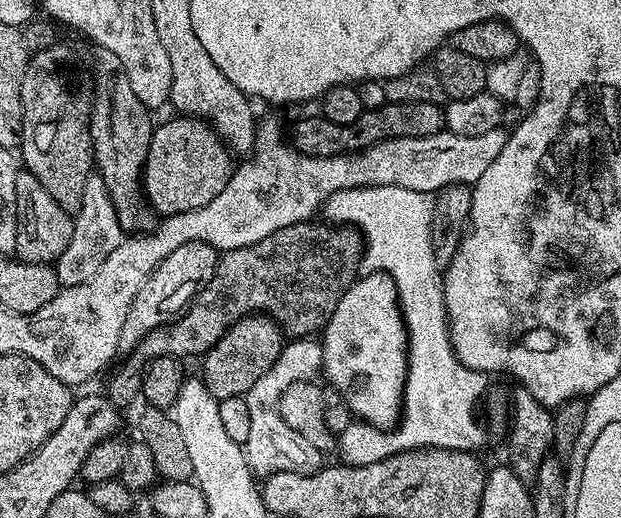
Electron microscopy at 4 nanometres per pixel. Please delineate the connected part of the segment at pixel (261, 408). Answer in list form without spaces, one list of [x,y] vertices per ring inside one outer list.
[[[314,336],[296,338],[283,345],[282,354],[276,360],[276,364],[272,364],[272,368],[268,368],[268,372],[264,372],[264,376],[260,376],[260,380],[256,380],[256,384],[252,384],[252,388],[244,395],[252,419],[250,434],[244,443],[244,449],[248,464],[255,475],[265,476],[276,472],[315,474],[317,470],[322,469],[324,465],[323,451],[312,448],[312,444],[308,444],[308,440],[304,440],[304,436],[300,436],[300,432],[292,432],[292,428],[288,424],[284,424],[278,411],[276,390],[274,394],[274,386],[285,388],[291,386],[293,382],[306,382],[311,380],[310,378],[316,377],[317,374],[319,377],[321,370],[321,341]]]

